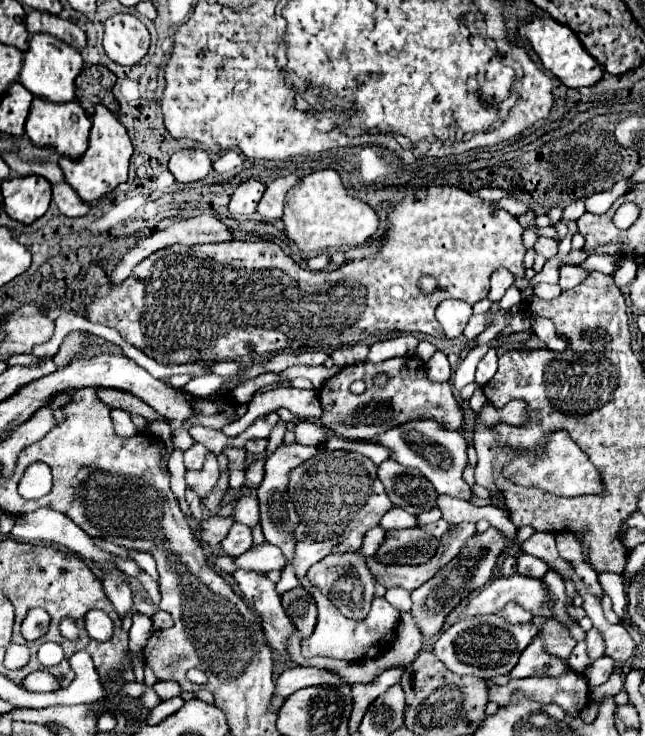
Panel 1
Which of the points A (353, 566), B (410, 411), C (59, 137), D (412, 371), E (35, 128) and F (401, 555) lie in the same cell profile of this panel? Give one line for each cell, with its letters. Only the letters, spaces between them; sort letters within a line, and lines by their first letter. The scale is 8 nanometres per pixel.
A
B D
C E
F

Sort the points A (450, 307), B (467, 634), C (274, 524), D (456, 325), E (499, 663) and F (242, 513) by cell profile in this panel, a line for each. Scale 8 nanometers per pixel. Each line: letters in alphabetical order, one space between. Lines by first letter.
A D
B E
C
F

